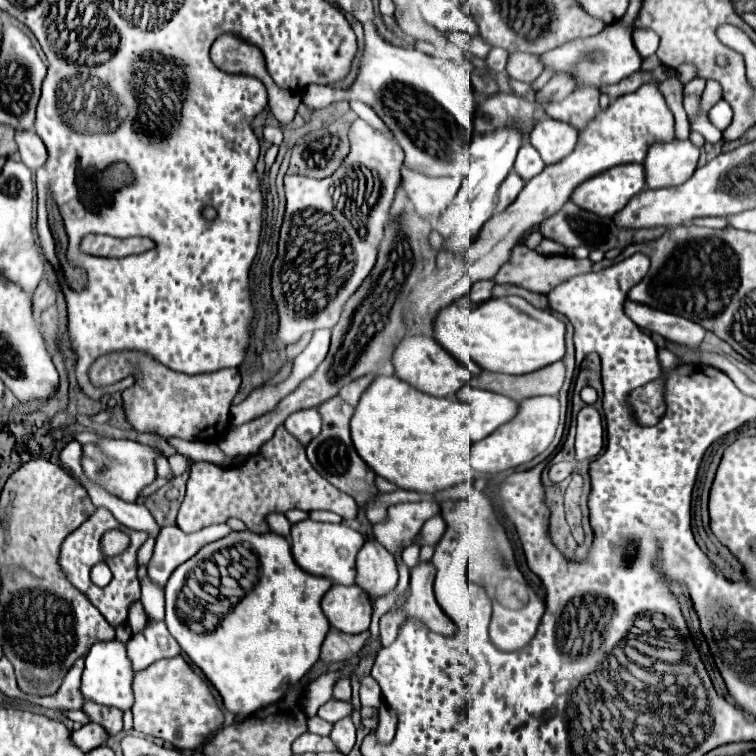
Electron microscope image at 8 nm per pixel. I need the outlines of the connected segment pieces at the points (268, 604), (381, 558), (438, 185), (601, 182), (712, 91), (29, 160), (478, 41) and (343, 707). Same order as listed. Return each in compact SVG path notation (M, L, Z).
M244 530L232 532L230 536L232 546L236 546L238 542L248 544L260 558L261 576L256 588L248 592L236 604L236 608L222 618L214 632L194 634L176 616L176 598L186 584L188 574L186 564L182 564L172 572L164 586L164 622L180 648L220 692L224 708L236 716L248 716L268 704L278 702L286 694L286 690L292 684L298 684L318 662L320 646L330 630L330 624L320 608L320 600L328 592L332 582L306 574L302 568L298 568L290 554L288 540L280 534L254 534L250 530Z
M366 542L356 556L356 586L360 586L370 600L388 596L398 584L398 570L394 556L378 542Z
M402 166L402 188L420 216L436 220L460 188L460 178L430 178Z
M642 164L616 166L586 180L586 184L578 184L570 196L570 202L578 204L578 208L594 212L596 216L612 218L628 204L634 194L644 188L644 184L646 180Z
M708 82L708 84L706 84L706 90L704 90L704 94L702 94L702 104L700 104L700 108L702 108L704 112L708 112L718 100L720 100L720 86L716 86L714 82Z
M16 130L16 144L18 144L18 152L20 152L22 162L30 170L36 170L46 162L46 158L48 158L46 146L34 130Z
M474 36L474 38L472 38L472 42L470 42L470 52L472 52L474 56L484 58L490 50L492 50L492 46L490 46L488 42L484 42L480 36Z
M330 700L326 706L322 706L322 708L318 710L318 716L326 718L326 720L330 720L330 722L334 724L334 722L338 722L338 720L340 720L340 718L344 718L344 716L352 716L352 712L354 712L352 702L338 702L338 700Z

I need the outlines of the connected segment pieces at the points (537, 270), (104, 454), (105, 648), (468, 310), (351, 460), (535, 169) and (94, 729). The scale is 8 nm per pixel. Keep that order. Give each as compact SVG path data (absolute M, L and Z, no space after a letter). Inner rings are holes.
M518 244L514 248L514 252L512 252L512 258L498 270L494 282L496 284L516 284L516 286L522 286L522 288L538 292L538 294L548 294L552 288L556 288L564 280L570 280L572 276L578 276L578 274L586 274L586 272L592 272L592 270L598 270L602 266L604 266L602 262L594 264L588 258L586 260L578 260L574 256L564 256L564 254L542 256L542 254L536 254L534 250L530 250L528 246Z
M132 440L105 441L106 448L102 448L99 444L94 445L94 443L83 445L81 464L82 470L86 472L86 478L94 484L100 484L106 492L118 496L120 500L136 502L142 488L152 484L156 478L156 458L160 456L160 450ZM138 466L140 466L140 470L138 470Z
M120 640L112 642L98 642L90 648L90 654L86 656L86 668L82 674L82 694L86 700L94 700L104 706L116 706L120 710L130 710L134 704L132 694L132 662L126 654L126 644Z
M462 296L436 314L432 338L458 362L474 360L481 372L528 374L564 358L564 334L566 326L562 320L520 296L490 298L480 304L472 302L470 296Z
M332 396L330 400L316 406L316 410L322 418L322 432L306 446L306 456L308 456L310 464L330 484L334 484L342 492L350 494L358 502L358 506L366 506L378 494L378 490L374 486L376 474L358 456L358 452L354 450L354 444L350 440L350 418L354 414L354 408L350 404L346 404L340 396Z
M524 142L520 146L520 152L518 152L518 158L516 158L516 164L514 164L514 172L522 180L530 180L536 174L540 174L542 170L544 170L544 162L540 160L538 152L532 148L530 142Z
M86 724L86 726L82 726L80 730L76 730L76 732L72 732L72 740L74 740L74 744L82 750L82 752L90 752L90 750L94 750L96 746L102 746L106 740L108 740L108 732L100 726L100 724Z

